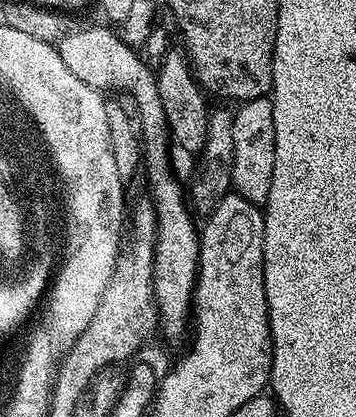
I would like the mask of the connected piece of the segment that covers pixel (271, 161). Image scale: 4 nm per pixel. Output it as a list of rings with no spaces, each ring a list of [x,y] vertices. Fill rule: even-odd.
[[[268,96],[240,102],[233,113],[235,155],[231,170],[231,189],[243,199],[264,206],[271,195],[271,175],[275,175],[275,119]]]

